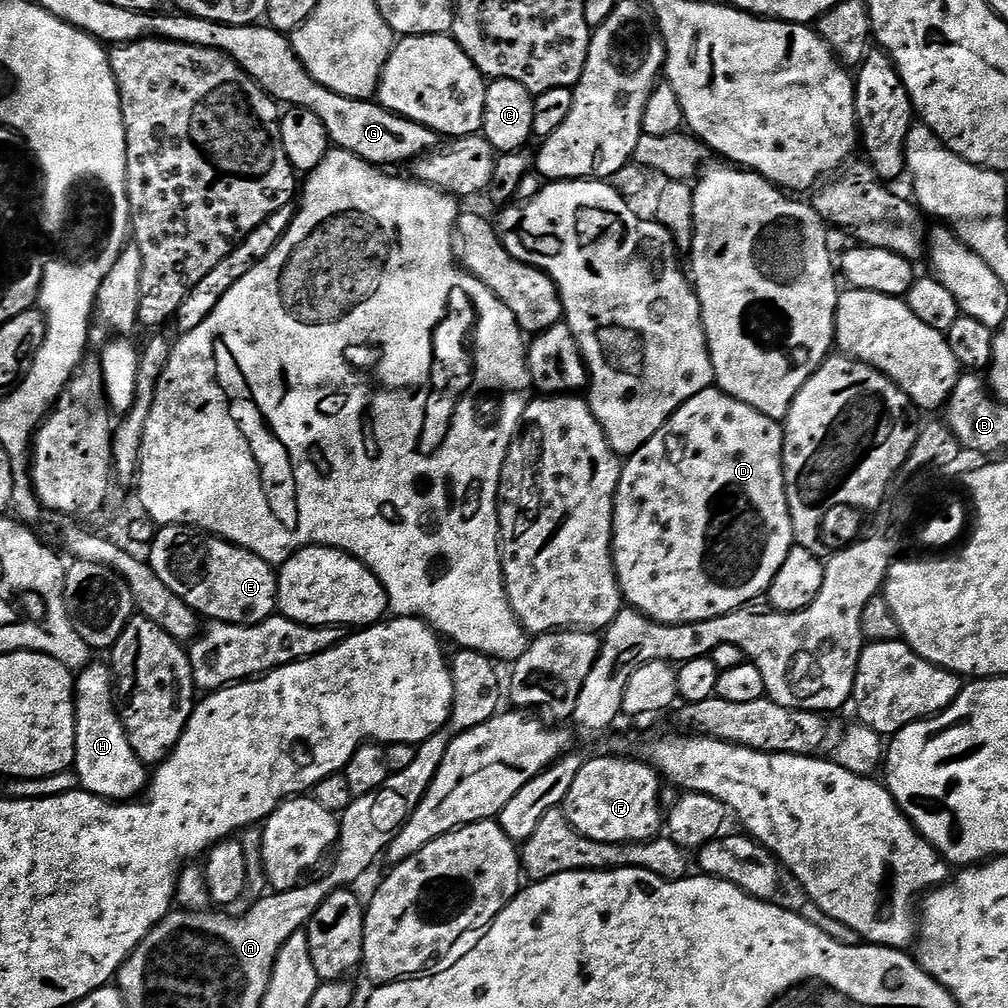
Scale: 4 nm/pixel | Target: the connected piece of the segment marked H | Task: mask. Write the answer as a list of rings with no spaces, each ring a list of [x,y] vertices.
[[[89,663],[76,681],[76,758],[74,771],[81,789],[113,802],[137,799],[149,781],[147,765],[134,754],[118,711],[115,677],[107,664]]]

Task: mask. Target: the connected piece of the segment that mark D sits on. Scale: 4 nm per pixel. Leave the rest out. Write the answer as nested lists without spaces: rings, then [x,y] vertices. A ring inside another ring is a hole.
[[[713,386],[694,394],[694,398],[686,401],[660,427],[658,434],[654,434],[650,442],[646,442],[633,456],[623,461],[614,506],[612,557],[616,563],[616,577],[625,601],[652,620],[663,624],[702,622],[759,601],[756,599],[759,596],[761,599],[767,593],[770,582],[774,582],[774,574],[782,570],[782,562],[786,562],[786,554],[790,554],[793,546],[792,519],[784,485],[784,429],[781,421],[771,420],[766,414],[754,410],[754,406],[746,406],[746,402],[721,392],[719,388]]]

